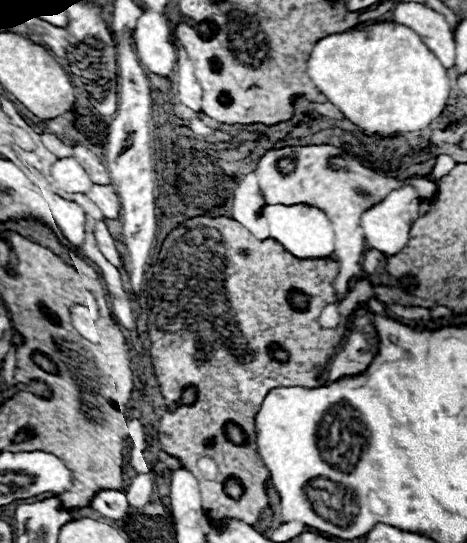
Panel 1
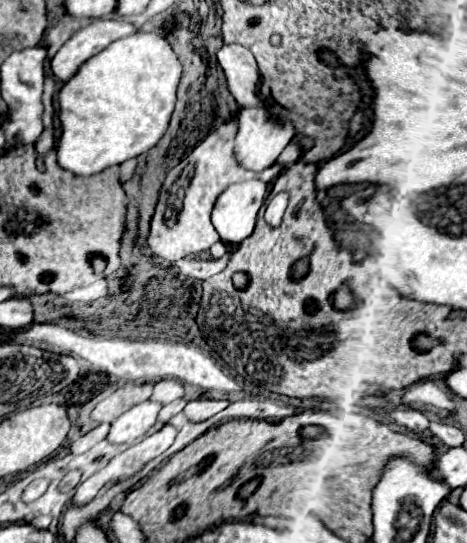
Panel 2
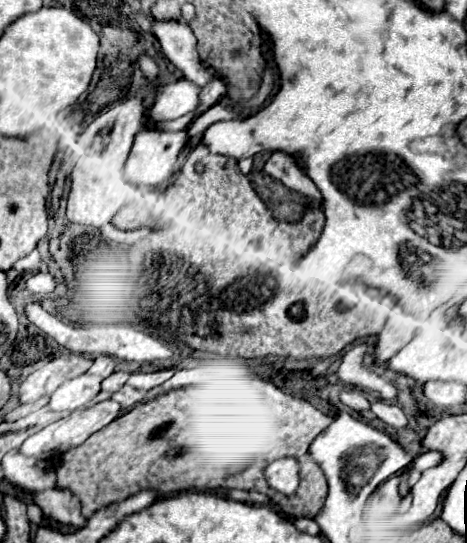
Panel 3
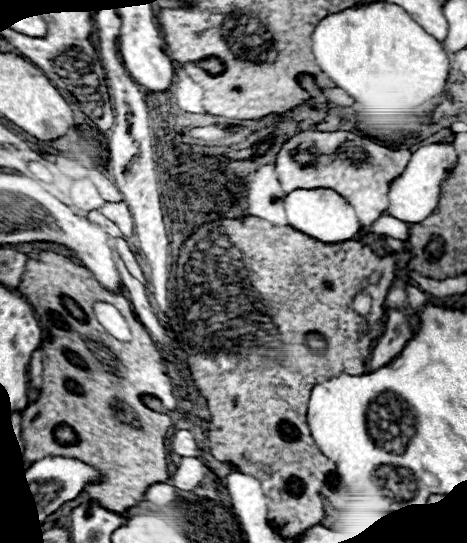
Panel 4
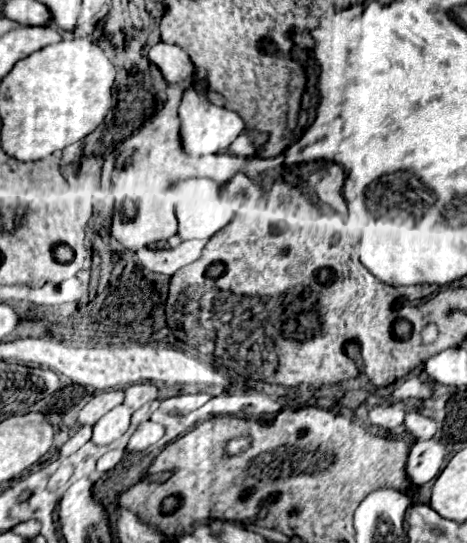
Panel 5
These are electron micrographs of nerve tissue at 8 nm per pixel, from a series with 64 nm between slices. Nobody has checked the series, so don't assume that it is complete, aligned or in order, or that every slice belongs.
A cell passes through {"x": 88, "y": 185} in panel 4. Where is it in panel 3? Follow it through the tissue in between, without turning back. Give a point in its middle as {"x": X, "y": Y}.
{"x": 75, "y": 393}

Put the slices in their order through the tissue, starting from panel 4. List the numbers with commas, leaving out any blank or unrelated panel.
4, 1, 5, 2, 3

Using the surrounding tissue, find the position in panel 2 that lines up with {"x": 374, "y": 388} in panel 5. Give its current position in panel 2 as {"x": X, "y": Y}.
{"x": 394, "y": 392}

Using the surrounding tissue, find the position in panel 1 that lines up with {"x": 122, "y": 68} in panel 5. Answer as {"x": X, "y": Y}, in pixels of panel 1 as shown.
{"x": 423, "y": 134}

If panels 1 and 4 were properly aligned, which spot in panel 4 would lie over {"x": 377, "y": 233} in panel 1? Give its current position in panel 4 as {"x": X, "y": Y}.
{"x": 400, "y": 205}

